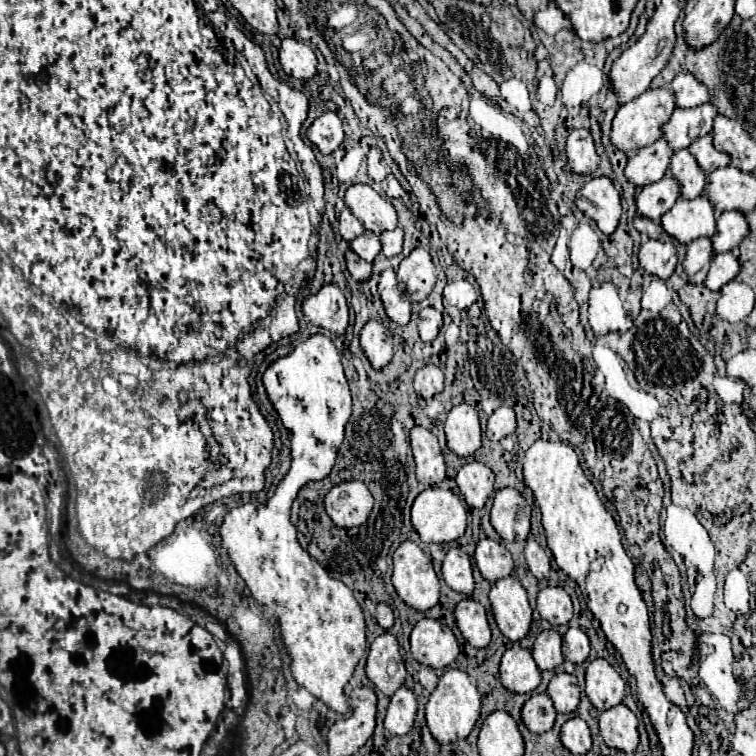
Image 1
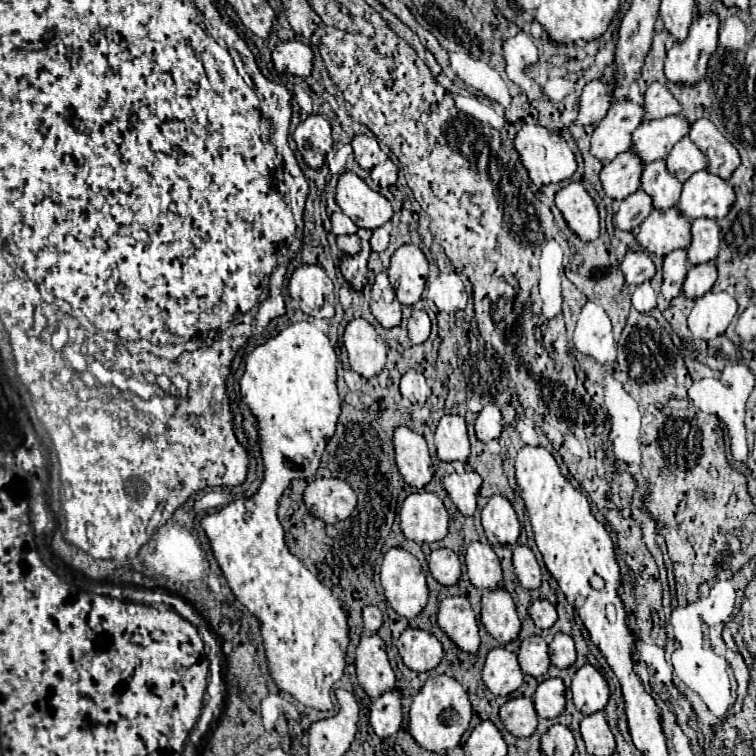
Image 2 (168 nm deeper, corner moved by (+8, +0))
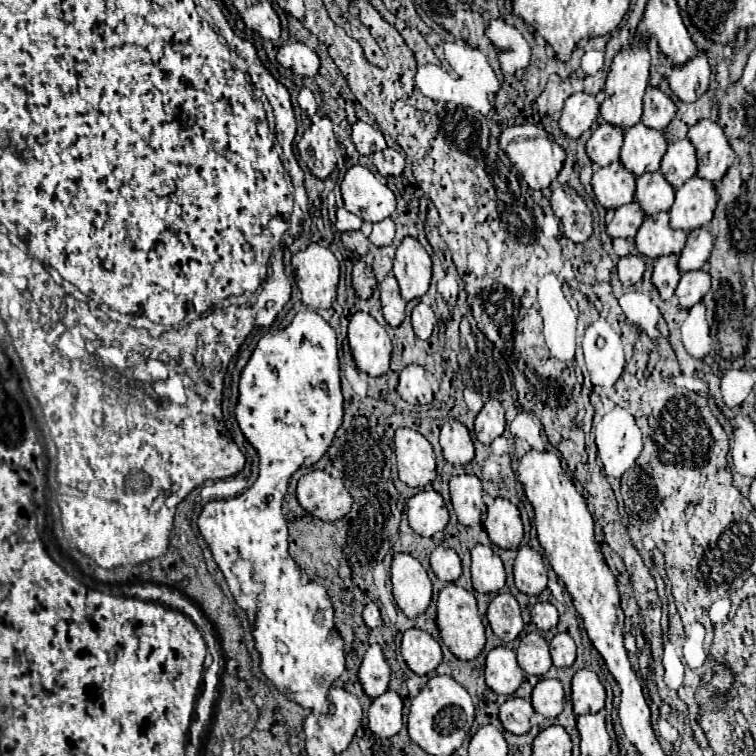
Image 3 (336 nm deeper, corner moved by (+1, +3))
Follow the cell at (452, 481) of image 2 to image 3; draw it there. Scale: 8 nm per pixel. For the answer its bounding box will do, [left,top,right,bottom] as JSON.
[449,474,485,526]

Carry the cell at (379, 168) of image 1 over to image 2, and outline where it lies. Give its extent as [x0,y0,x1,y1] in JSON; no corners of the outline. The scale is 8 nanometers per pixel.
[352,135,384,171]

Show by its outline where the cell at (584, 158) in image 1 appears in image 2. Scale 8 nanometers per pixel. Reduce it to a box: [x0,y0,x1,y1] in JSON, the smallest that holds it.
[514,125,578,185]

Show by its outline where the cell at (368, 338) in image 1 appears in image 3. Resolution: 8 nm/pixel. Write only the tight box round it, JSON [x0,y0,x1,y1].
[349,312,391,376]

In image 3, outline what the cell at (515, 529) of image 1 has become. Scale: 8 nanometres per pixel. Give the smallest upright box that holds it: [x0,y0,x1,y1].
[485,498,523,550]

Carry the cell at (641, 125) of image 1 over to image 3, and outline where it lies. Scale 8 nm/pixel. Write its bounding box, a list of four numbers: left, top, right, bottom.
[587,122,623,168]

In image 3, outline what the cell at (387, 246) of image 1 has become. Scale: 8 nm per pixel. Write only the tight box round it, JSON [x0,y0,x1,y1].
[369,218,395,246]

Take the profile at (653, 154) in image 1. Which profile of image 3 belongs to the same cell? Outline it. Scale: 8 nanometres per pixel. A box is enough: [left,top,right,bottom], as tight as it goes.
[591,162,633,210]

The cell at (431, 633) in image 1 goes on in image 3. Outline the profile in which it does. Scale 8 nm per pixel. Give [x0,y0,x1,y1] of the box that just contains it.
[401,628,441,676]

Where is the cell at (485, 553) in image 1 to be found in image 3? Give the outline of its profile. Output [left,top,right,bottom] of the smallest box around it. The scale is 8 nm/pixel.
[471,544,505,594]

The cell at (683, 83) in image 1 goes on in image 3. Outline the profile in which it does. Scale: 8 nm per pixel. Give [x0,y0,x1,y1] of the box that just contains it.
[641,88,675,130]

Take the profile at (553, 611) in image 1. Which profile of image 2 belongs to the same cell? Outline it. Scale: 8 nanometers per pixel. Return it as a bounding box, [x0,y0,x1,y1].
[530,599,558,629]

